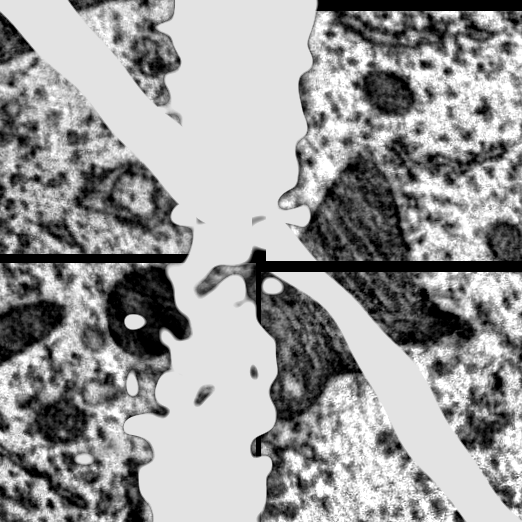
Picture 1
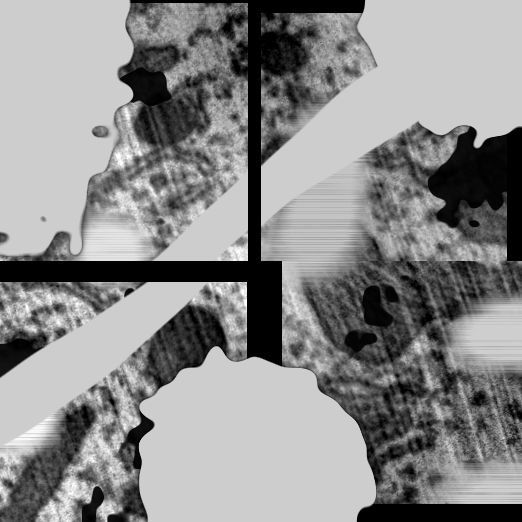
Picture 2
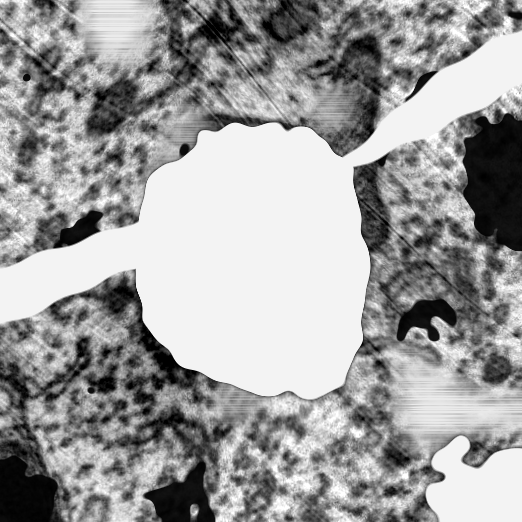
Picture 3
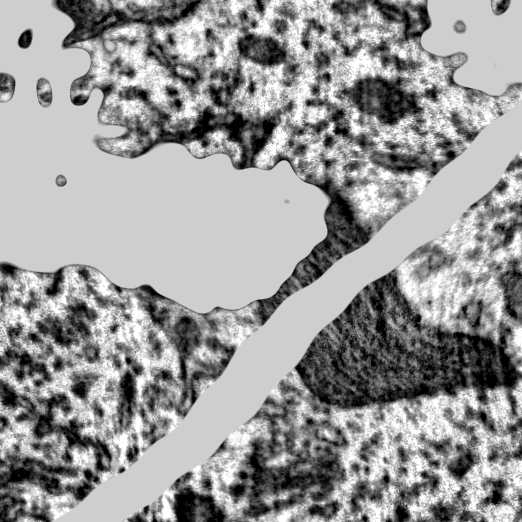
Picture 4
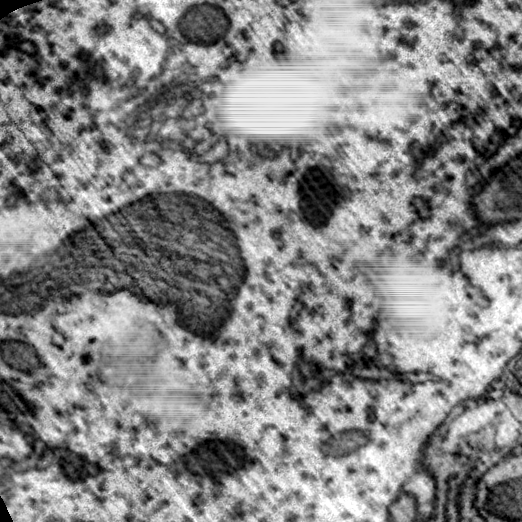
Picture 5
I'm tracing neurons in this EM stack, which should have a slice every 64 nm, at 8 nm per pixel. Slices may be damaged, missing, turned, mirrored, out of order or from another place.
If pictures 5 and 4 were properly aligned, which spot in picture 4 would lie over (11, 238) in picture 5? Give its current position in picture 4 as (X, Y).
(477, 423)

